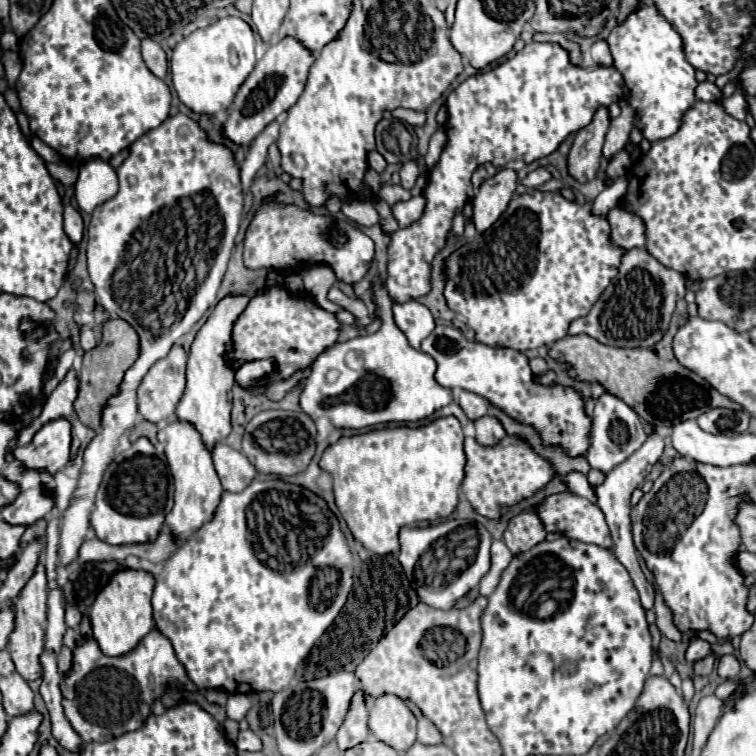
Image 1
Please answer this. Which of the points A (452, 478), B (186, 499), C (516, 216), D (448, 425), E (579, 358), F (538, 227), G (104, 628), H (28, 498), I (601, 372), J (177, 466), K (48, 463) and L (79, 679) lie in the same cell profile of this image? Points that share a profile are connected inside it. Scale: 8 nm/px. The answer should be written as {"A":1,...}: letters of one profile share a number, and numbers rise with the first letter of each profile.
{"A":1,"B":2,"C":3,"D":1,"E":4,"F":3,"G":5,"H":6,"I":4,"J":2,"K":7,"L":8}

